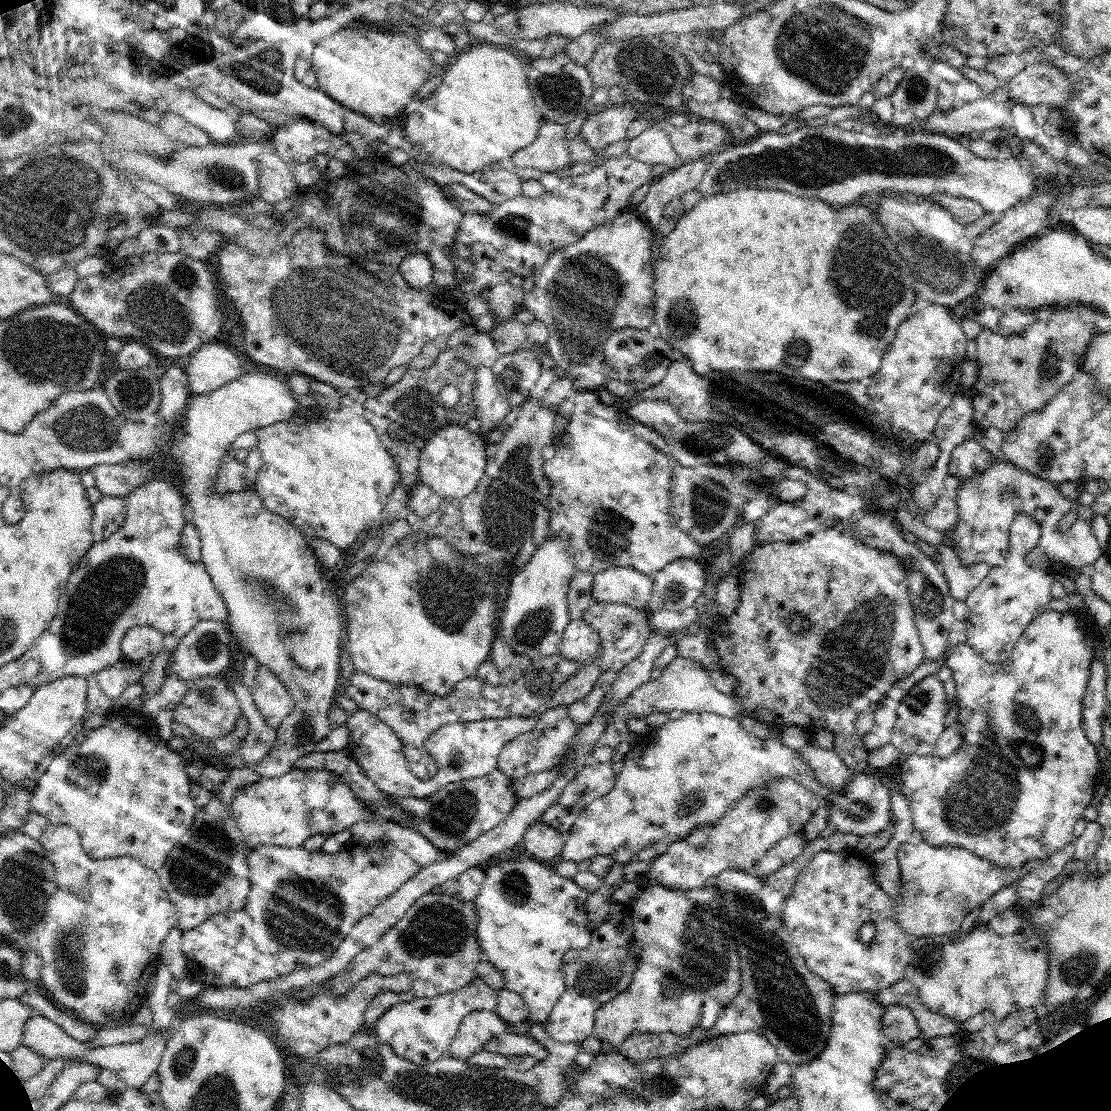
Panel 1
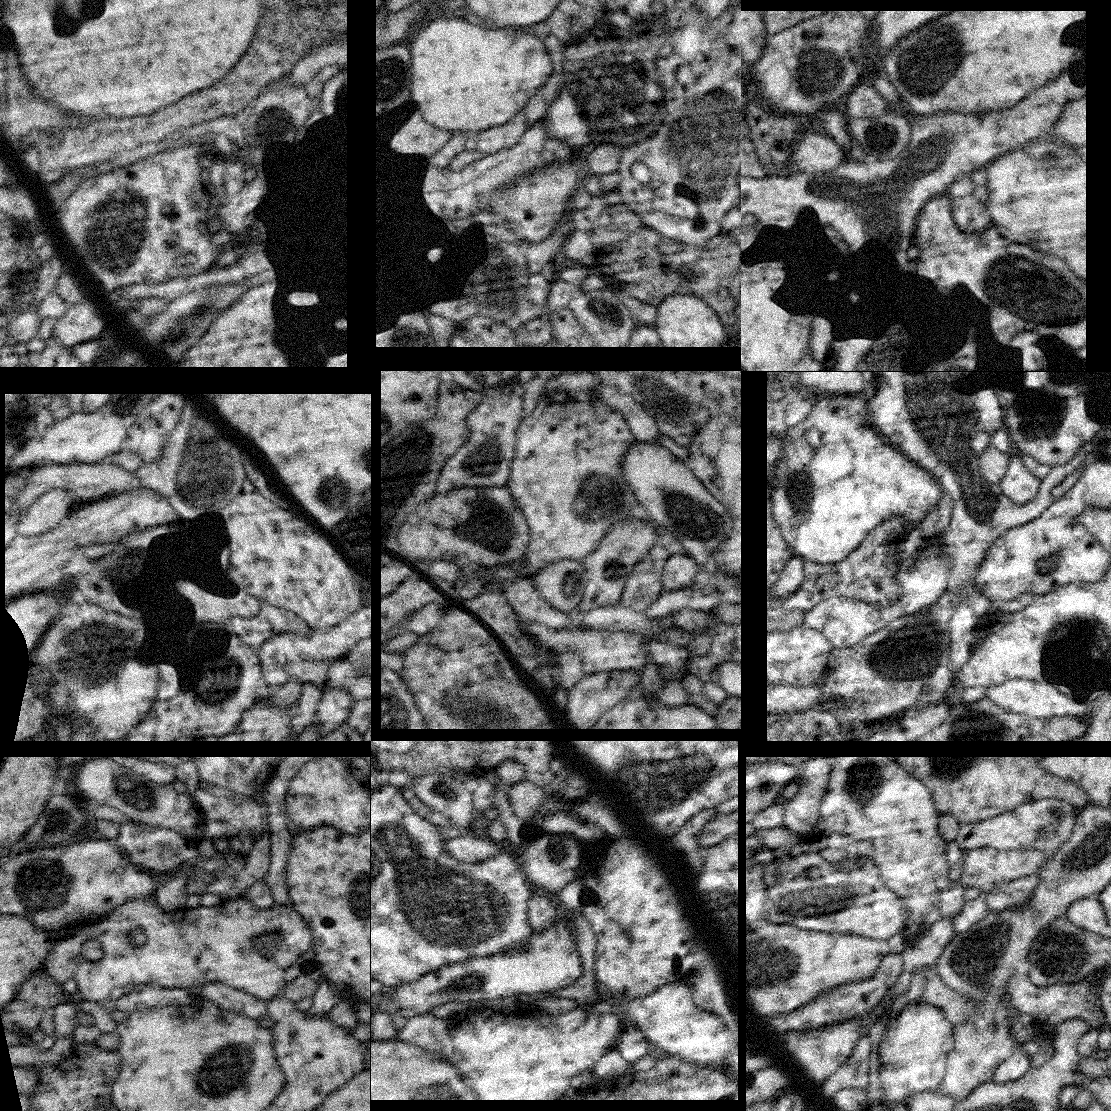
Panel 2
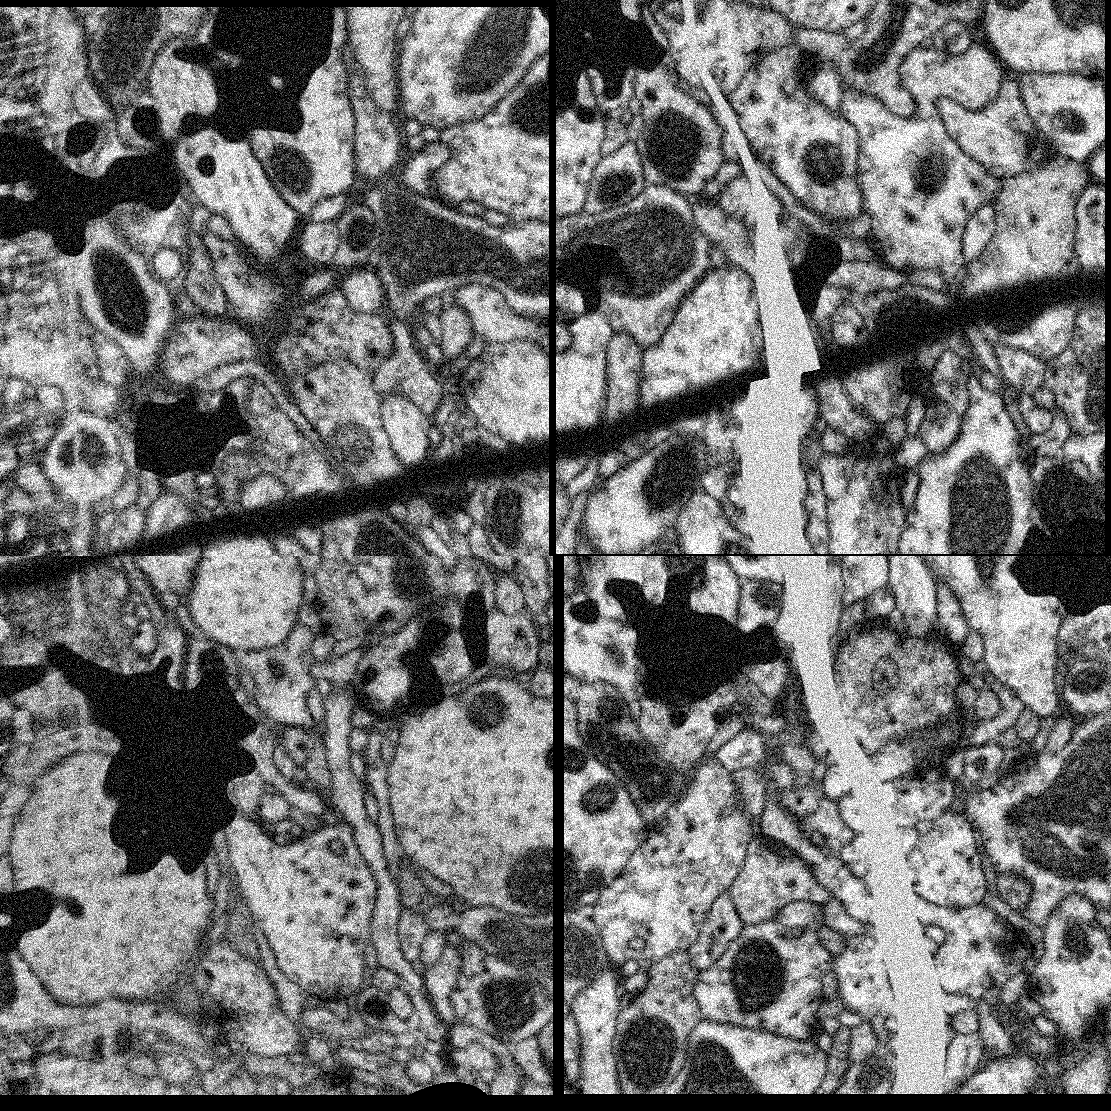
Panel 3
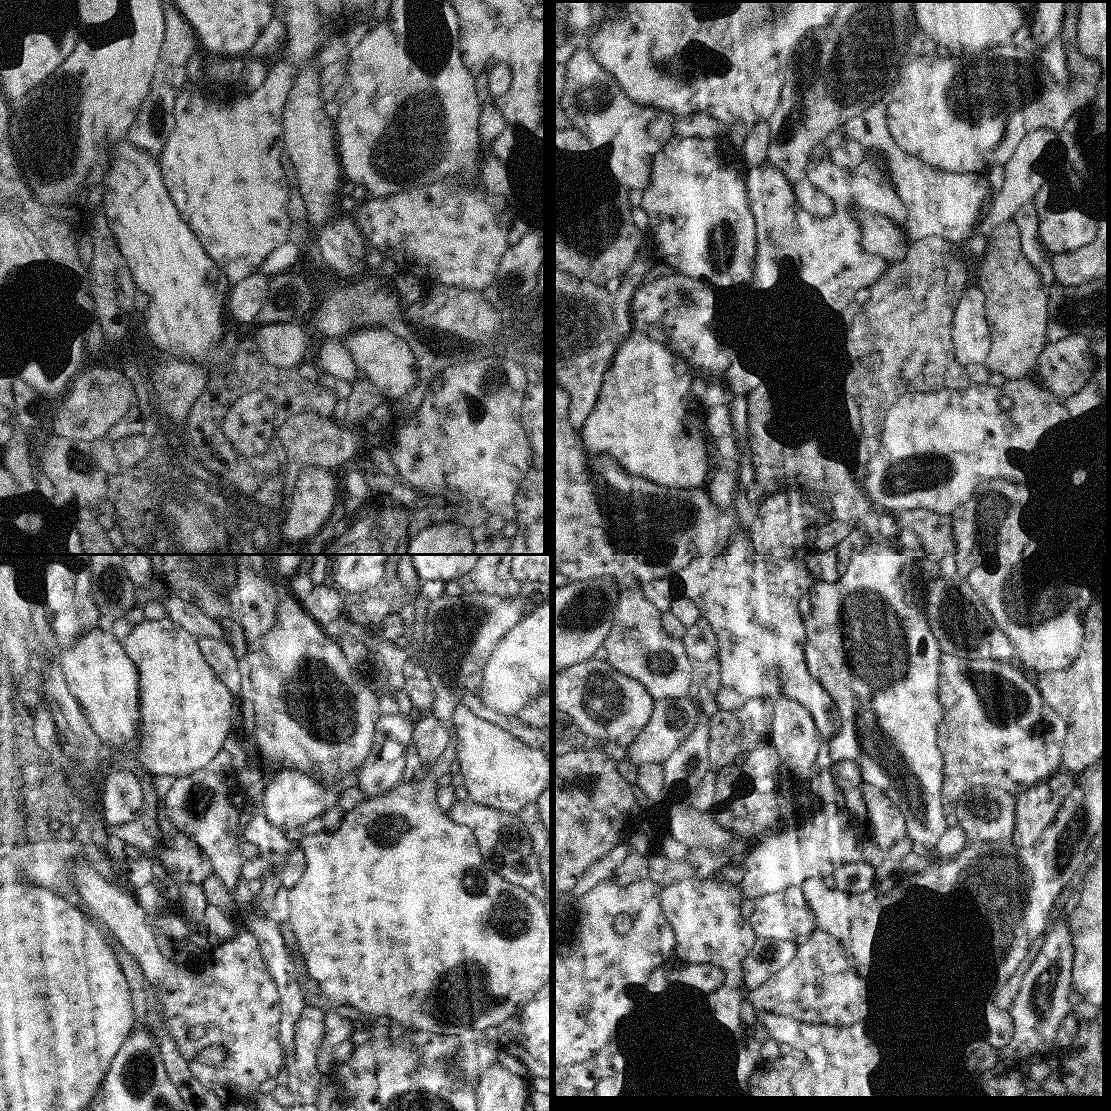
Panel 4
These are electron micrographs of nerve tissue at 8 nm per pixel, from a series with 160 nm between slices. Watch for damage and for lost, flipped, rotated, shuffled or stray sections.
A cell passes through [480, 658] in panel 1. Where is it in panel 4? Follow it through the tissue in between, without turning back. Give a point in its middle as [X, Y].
[645, 419]

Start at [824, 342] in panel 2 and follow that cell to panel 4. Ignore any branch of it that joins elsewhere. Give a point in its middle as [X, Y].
[387, 361]

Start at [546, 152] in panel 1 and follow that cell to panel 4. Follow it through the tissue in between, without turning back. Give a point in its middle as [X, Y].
[205, 806]

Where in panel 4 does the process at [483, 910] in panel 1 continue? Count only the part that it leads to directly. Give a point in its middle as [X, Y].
[935, 448]

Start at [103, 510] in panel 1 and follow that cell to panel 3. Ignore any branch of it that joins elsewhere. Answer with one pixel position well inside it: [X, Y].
[415, 176]

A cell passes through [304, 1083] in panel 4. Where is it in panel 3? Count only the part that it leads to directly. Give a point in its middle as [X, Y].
[412, 931]

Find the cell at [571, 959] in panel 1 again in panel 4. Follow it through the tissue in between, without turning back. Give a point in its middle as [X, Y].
[991, 531]

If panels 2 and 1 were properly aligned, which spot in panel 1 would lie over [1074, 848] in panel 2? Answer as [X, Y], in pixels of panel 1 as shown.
[398, 1071]

